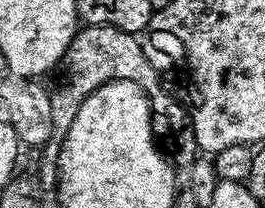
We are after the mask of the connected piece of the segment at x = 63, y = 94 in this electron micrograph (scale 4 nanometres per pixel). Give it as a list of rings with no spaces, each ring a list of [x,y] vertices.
[[[84,25],[77,28],[72,37],[70,47],[64,52],[62,70],[64,82],[57,89],[51,90],[50,99],[50,139],[42,146],[44,153],[40,157],[40,185],[50,191],[57,188],[59,175],[59,153],[64,149],[64,140],[70,125],[78,113],[83,101],[98,91],[104,84],[114,80],[134,80],[145,87],[152,87],[158,81],[156,68],[146,59],[140,46],[140,37],[135,33],[127,33],[109,25]]]

